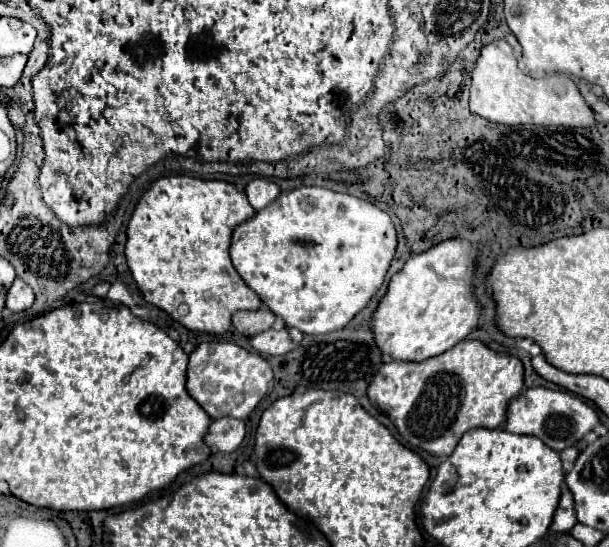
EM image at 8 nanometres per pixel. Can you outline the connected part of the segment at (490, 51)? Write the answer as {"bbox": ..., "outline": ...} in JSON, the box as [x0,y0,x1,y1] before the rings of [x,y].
{"bbox":[469,40,593,126],"outline":[[[493,40],[481,48],[471,70],[469,86],[471,112],[499,124],[535,124],[535,126],[593,126],[593,110],[579,94],[575,82],[565,74],[531,78],[523,74],[505,40]]]}

